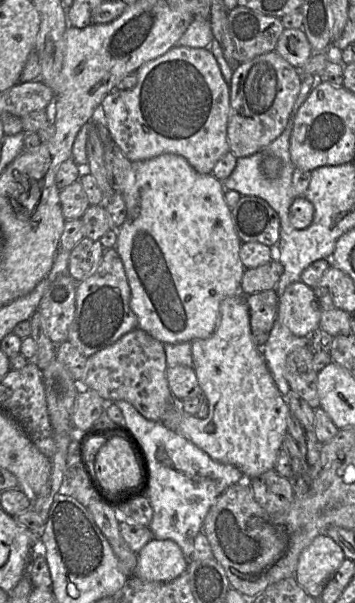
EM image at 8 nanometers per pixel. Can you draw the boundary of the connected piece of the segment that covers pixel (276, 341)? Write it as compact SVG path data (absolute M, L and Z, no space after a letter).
M278 319L266 343L261 347L266 364L282 396L286 397L290 387L285 378L287 356L295 349L309 345L309 337L297 337Z

